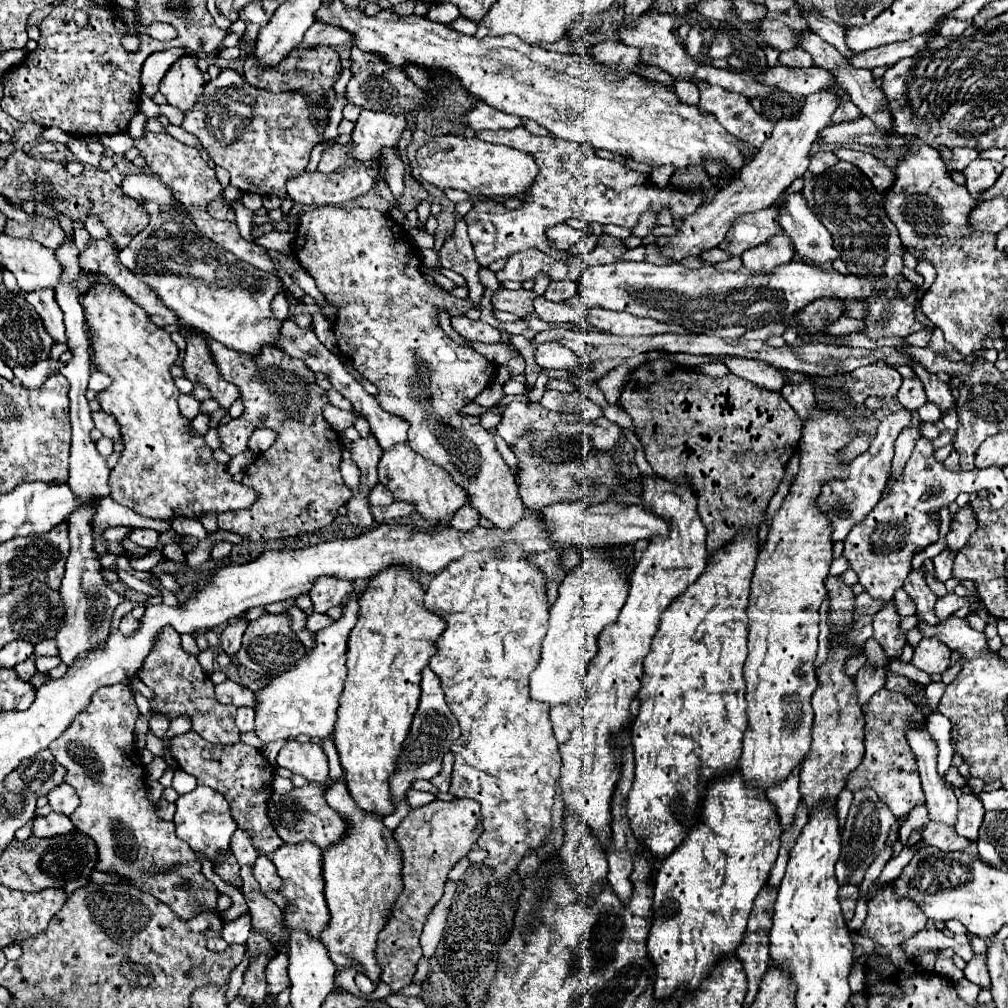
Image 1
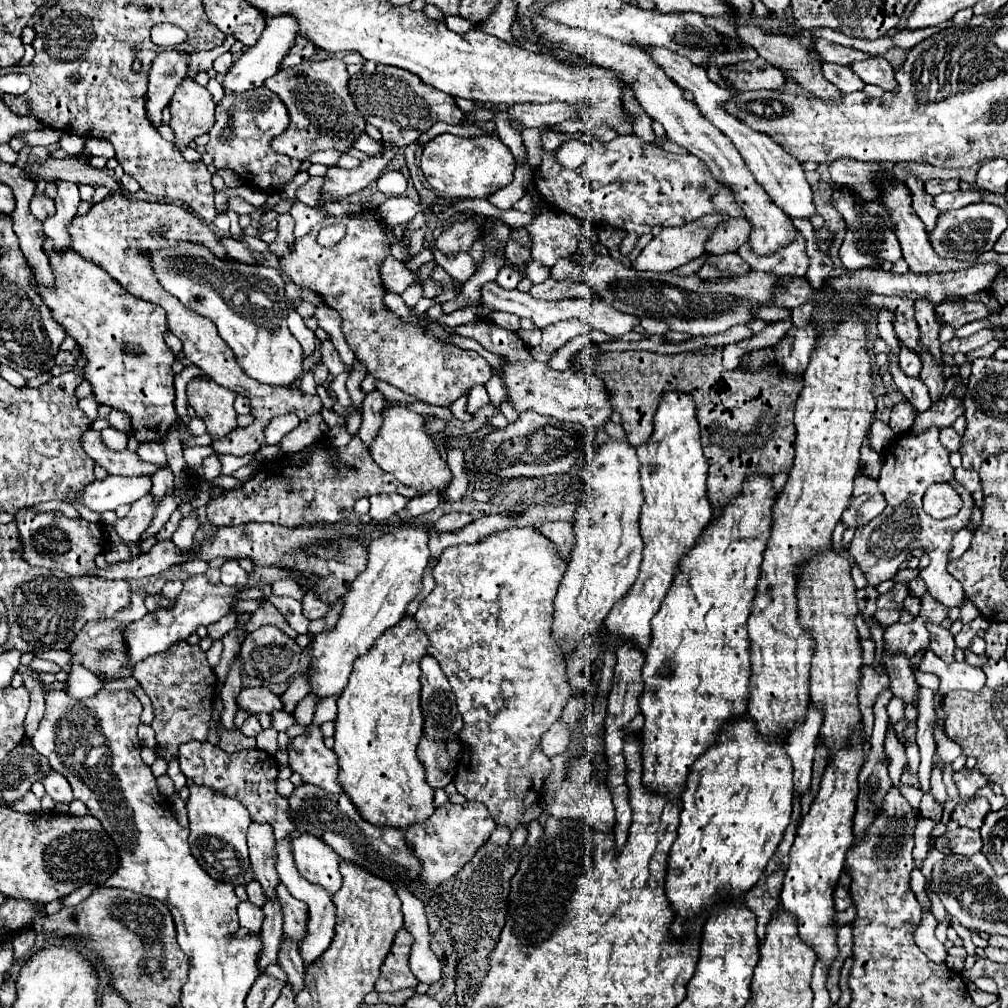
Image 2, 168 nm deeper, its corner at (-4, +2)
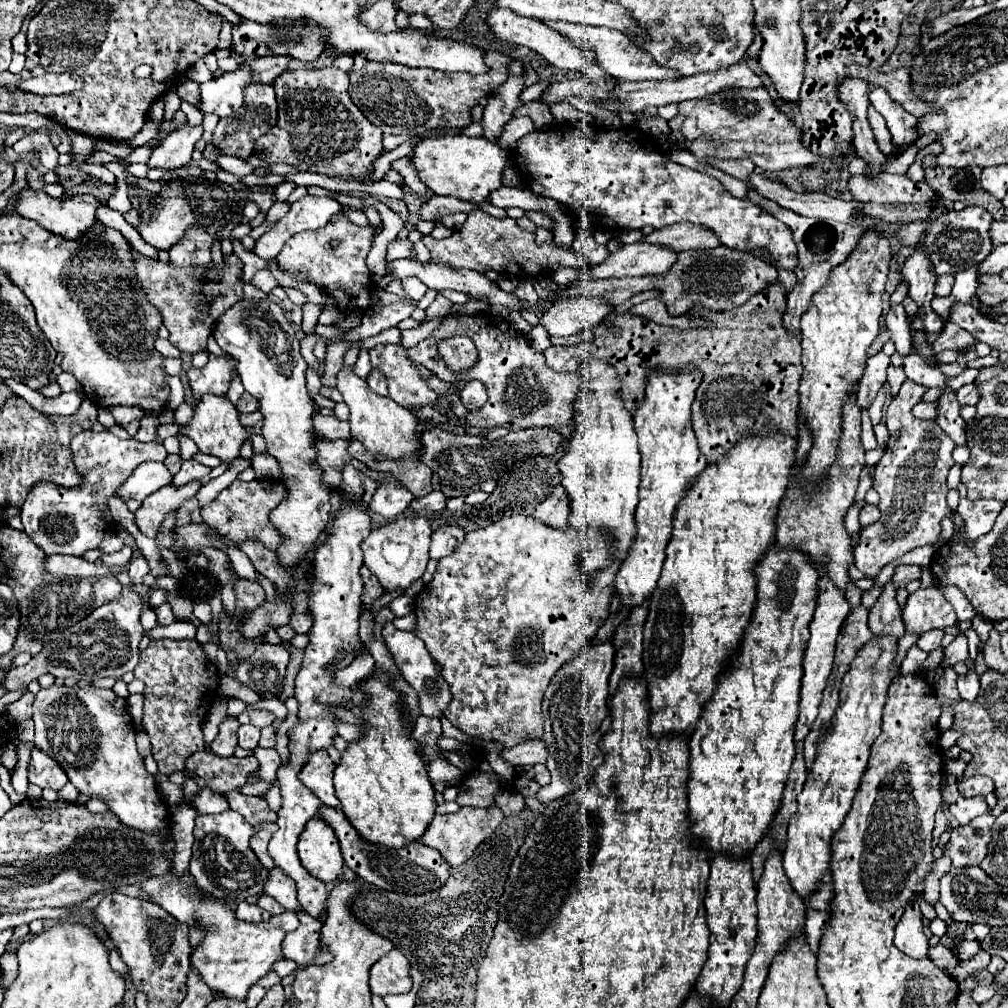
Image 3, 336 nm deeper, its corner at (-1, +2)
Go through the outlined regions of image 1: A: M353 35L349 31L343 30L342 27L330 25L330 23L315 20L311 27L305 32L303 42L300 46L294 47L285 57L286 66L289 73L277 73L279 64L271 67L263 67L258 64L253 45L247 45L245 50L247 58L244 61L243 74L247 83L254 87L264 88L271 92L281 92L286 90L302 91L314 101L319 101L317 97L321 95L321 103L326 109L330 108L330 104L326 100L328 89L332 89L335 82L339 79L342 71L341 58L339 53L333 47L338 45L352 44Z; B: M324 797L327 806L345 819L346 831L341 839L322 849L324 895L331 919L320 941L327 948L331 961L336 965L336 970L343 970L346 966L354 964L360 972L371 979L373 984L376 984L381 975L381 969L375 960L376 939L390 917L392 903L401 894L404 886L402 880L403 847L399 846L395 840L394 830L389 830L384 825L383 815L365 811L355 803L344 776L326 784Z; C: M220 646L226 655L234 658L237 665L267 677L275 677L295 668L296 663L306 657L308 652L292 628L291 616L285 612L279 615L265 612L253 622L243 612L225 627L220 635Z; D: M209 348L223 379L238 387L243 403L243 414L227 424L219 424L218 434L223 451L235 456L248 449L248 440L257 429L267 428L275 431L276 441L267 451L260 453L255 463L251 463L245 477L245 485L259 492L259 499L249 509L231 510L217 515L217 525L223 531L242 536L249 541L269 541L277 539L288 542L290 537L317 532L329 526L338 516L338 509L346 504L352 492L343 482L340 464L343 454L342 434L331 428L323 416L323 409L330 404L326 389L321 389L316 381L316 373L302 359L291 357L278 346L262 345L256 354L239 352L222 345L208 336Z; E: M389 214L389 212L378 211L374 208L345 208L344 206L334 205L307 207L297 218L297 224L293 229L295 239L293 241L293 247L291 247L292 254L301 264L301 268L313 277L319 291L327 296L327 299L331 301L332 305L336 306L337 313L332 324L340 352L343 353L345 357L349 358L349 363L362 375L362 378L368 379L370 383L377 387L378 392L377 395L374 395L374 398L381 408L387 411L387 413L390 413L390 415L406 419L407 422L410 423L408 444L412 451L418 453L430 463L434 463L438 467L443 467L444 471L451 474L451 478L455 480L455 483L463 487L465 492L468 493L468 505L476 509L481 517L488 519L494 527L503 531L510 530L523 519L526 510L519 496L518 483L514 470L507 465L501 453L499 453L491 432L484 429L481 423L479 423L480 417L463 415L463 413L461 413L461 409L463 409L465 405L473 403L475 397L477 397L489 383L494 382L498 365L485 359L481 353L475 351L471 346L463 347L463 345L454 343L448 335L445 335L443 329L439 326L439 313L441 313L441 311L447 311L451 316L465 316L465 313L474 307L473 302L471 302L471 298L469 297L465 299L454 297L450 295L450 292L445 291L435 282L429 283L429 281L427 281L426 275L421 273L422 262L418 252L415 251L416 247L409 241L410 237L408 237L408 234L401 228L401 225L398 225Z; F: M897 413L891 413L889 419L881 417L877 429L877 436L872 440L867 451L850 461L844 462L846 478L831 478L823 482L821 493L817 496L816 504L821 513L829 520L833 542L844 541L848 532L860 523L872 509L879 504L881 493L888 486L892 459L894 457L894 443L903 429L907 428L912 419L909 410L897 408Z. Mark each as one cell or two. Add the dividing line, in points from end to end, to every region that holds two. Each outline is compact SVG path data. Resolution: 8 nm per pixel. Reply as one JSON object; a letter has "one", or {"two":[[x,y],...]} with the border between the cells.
{"A":{"two":[[300,46],[326,44],[332,47]]},"B":"one","C":{"two":[[249,621],[241,640],[234,658]]},"D":"one","E":"one","F":"one"}

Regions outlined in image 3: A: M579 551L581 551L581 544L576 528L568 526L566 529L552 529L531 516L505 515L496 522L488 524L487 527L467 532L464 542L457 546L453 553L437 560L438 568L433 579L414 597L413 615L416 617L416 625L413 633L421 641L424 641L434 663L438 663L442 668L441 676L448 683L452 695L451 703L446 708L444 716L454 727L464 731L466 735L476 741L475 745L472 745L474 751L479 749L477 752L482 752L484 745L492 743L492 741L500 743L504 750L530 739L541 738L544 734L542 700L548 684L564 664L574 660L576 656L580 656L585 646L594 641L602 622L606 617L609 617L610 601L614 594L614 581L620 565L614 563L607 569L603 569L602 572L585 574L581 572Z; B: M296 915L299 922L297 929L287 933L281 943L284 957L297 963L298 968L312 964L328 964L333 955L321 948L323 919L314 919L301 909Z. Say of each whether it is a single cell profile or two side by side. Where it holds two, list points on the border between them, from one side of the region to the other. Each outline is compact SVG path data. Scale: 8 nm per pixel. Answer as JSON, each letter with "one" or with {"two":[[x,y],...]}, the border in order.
{"A":"one","B":"one"}

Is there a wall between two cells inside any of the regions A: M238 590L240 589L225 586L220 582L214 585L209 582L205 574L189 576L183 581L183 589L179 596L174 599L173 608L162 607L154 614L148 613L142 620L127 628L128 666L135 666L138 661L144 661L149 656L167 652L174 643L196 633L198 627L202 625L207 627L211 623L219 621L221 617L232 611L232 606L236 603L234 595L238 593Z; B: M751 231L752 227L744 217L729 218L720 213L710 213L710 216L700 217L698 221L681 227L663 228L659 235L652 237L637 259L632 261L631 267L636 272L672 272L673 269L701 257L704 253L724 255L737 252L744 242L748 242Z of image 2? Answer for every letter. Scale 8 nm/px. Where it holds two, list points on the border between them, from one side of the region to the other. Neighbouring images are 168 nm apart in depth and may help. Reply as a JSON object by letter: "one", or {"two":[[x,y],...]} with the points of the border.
{"A":"one","B":{"two":[[730,218],[720,221],[707,234],[703,245],[705,252]]}}

